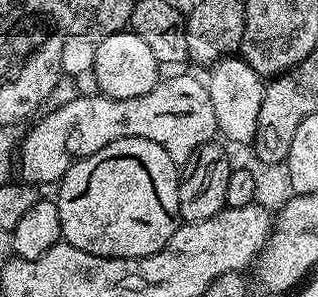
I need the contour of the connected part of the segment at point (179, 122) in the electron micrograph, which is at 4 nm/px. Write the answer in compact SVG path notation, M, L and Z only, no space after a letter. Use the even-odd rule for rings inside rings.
M193 75L162 78L155 89L151 89L151 93L143 93L143 97L116 99L100 93L92 94L77 95L54 111L46 110L40 116L42 119L26 133L25 140L20 140L20 178L24 182L60 184L70 163L103 149L103 145L111 145L111 141L127 137L155 141L155 145L163 145L163 149L167 149L167 157L171 157L173 163L183 165L195 149L218 134L208 86Z

